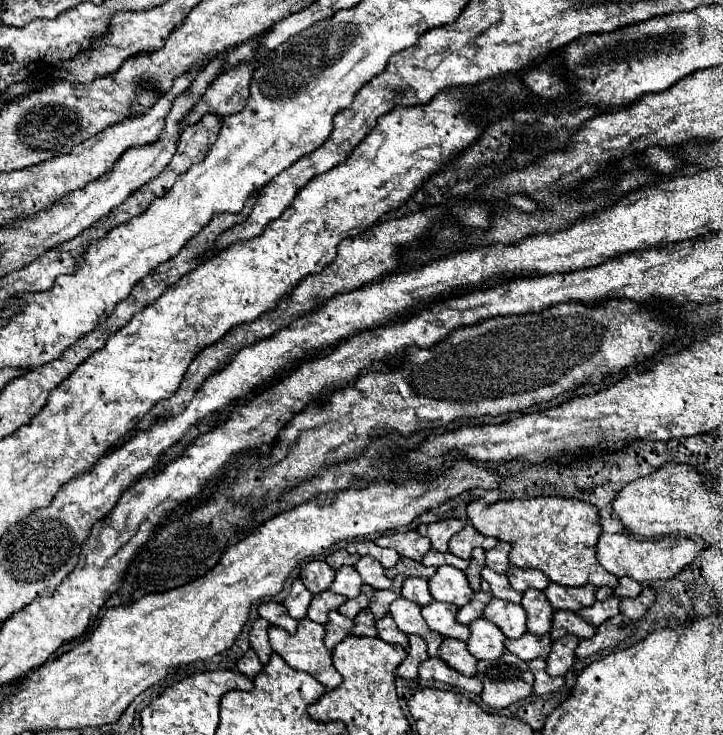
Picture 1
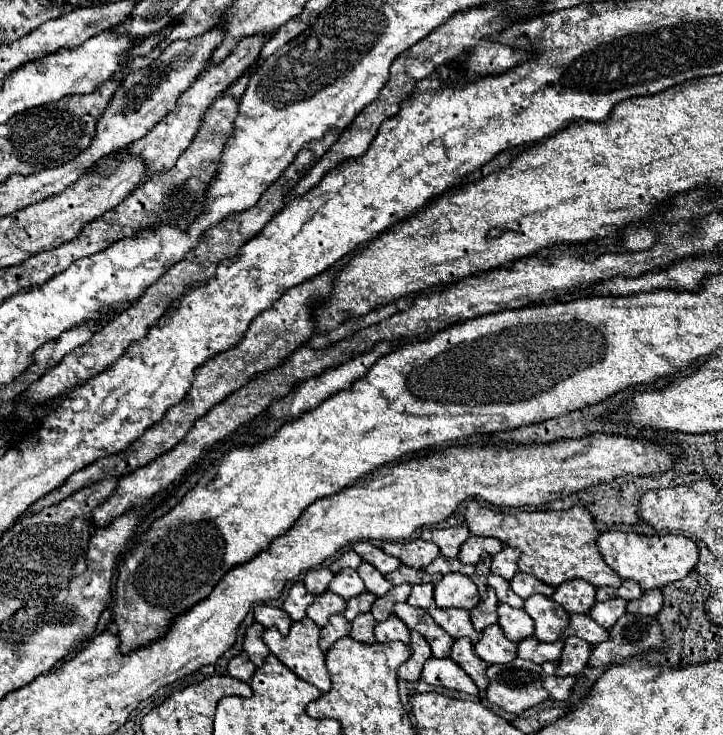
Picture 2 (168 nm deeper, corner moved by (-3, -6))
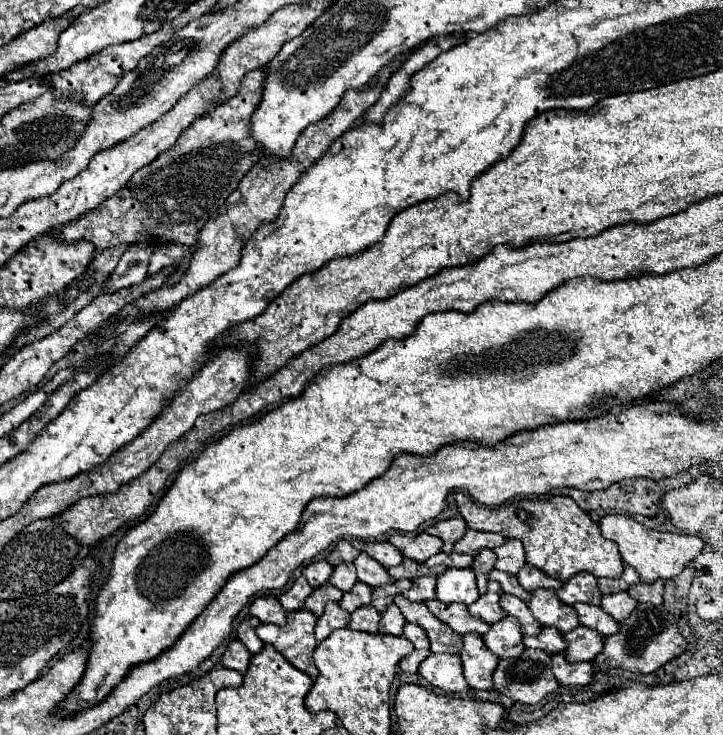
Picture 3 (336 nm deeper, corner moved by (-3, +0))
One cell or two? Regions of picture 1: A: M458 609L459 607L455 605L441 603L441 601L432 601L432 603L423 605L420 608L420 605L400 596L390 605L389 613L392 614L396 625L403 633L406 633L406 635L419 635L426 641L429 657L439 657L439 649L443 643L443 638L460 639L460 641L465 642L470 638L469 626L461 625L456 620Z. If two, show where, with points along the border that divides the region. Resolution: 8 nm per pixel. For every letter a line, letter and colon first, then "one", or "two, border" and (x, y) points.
A: two, border (421, 608), (420, 614), (423, 620), (443, 637)

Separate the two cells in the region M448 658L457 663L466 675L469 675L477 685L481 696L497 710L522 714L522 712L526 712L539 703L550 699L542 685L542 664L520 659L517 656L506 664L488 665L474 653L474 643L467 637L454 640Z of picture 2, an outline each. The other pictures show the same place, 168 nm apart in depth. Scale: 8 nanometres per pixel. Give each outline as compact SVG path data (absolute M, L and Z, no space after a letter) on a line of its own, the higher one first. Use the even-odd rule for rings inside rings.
M467 637L454 640L448 658L457 663L466 675L469 675L482 696L488 684L486 677L488 663L474 653L474 643Z
M517 656L506 664L488 665L486 677L488 684L482 696L497 710L522 714L522 712L550 699L542 685L542 664L520 659Z

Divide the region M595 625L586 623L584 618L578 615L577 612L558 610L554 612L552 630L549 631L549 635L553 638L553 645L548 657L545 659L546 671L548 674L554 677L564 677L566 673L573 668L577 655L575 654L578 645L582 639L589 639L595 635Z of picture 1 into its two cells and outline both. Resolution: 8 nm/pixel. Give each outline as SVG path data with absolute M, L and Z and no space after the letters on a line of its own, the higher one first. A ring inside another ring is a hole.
M558 610L554 612L552 630L549 631L549 635L553 640L566 634L576 635L581 640L589 639L595 635L596 628L595 625L586 623L577 612Z
M572 634L553 640L551 651L545 659L548 674L554 677L564 677L573 668L577 660L575 652L580 641L580 638Z

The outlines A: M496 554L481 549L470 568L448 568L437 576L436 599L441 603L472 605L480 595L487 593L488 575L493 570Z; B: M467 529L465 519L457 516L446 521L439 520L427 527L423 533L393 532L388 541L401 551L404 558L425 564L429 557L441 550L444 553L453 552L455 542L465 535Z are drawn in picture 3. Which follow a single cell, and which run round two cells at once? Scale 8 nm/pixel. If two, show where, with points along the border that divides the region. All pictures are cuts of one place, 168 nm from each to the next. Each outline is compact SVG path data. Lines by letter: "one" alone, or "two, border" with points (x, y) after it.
A: two, border (470, 567), (475, 575), (476, 587), (480, 594)
B: two, border (425, 532), (438, 536), (441, 539), (442, 549)

